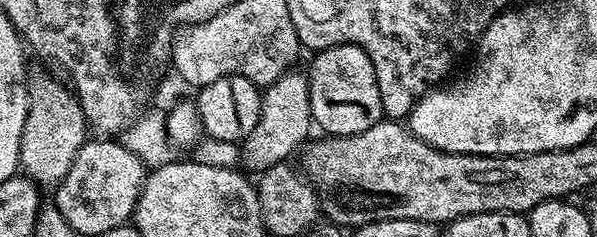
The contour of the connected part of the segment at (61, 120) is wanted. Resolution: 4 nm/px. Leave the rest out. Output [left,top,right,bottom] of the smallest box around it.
[19,76,89,190]

